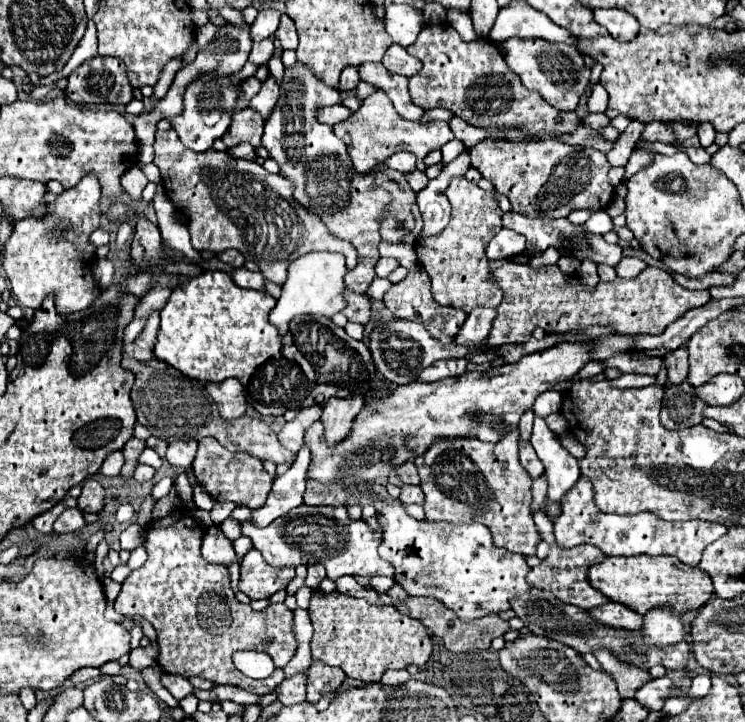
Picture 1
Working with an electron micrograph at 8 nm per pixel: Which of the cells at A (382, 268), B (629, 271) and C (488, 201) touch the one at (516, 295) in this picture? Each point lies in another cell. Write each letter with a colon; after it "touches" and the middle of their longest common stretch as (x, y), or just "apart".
A: apart
B: touches (631, 277)
C: touches (498, 287)

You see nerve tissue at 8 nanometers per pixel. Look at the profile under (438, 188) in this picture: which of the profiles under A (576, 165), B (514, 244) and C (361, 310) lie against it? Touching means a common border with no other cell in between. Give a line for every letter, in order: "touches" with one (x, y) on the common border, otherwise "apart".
A: touches (469, 158)
B: apart
C: apart

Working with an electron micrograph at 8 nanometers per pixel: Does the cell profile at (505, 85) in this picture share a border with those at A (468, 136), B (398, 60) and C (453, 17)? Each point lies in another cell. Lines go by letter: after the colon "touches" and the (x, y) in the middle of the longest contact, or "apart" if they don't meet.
A: touches (472, 124)
B: touches (418, 59)
C: touches (459, 33)

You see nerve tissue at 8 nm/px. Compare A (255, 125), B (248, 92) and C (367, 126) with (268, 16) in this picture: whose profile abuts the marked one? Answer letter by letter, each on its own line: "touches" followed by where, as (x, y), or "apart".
A: apart
B: apart
C: apart

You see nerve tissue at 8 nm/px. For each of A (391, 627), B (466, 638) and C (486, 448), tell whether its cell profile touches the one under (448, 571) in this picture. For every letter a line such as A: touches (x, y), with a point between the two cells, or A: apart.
A: apart
B: touches (452, 610)
C: touches (478, 523)

